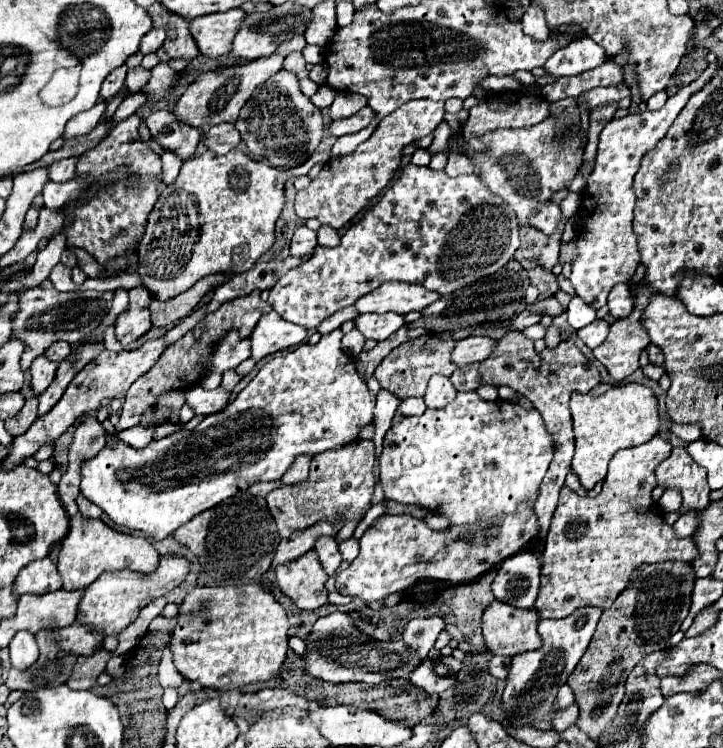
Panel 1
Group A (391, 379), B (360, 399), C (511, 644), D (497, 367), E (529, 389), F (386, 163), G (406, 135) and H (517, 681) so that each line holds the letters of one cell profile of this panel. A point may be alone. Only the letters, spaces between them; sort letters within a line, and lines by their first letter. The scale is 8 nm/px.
A
B
C
D E
F G
H

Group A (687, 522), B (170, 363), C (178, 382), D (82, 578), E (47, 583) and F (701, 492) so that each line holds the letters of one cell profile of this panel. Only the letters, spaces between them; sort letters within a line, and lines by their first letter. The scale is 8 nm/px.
A
B C
D
E
F

